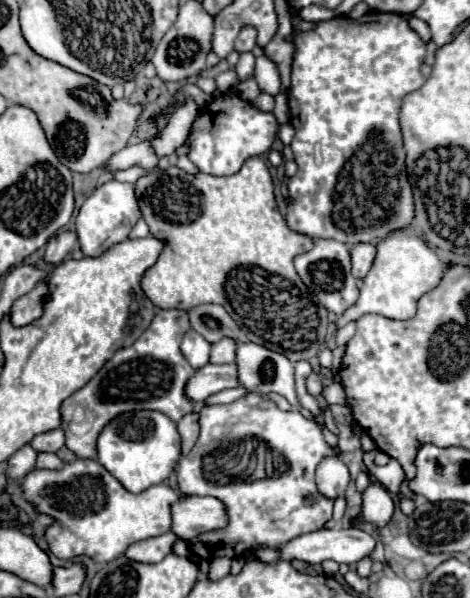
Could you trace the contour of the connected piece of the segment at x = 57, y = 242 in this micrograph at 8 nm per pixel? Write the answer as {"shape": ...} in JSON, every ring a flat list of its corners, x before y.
{"shape":[[58,232,56,236,52,236,46,244,46,252,44,252,44,262,46,264,60,264,68,258,72,246,76,244,76,234,74,232]]}

